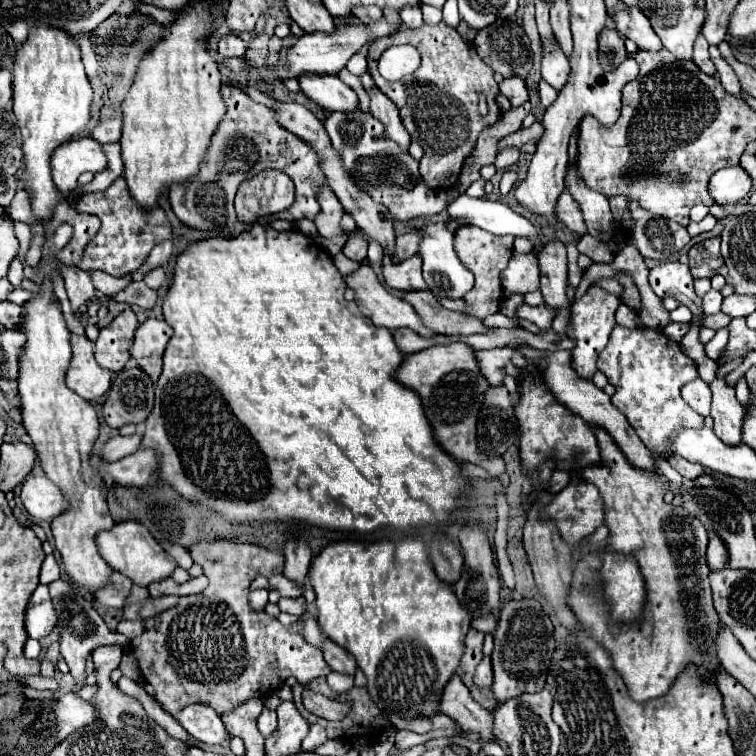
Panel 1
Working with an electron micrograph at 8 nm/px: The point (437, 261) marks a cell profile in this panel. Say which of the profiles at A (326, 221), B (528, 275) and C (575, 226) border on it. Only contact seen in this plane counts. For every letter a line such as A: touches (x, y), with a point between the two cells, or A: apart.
A: apart
B: apart
C: apart

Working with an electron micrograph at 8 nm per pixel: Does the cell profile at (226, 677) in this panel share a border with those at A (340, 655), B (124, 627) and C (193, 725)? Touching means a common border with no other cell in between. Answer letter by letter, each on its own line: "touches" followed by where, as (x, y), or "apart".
A: touches (325, 661)
B: touches (141, 633)
C: touches (201, 704)

